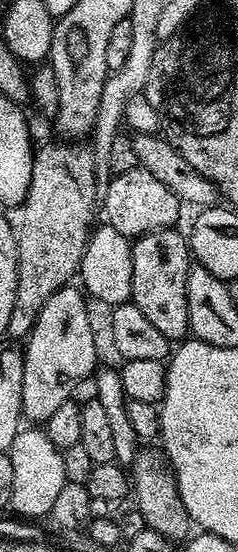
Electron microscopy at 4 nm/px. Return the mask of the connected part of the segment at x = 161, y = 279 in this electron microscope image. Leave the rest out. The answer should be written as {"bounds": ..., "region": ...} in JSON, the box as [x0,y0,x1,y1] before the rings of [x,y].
{"bounds":[131,227,194,343],"region":[[[169,227],[167,229],[159,229],[158,231],[150,231],[146,235],[135,238],[132,241],[132,258],[134,259],[134,283],[132,284],[132,300],[131,304],[138,307],[138,311],[142,311],[142,315],[146,315],[146,319],[150,319],[150,323],[153,324],[158,331],[162,331],[162,335],[166,335],[169,342],[176,343],[181,339],[187,338],[189,336],[190,330],[188,327],[188,308],[186,307],[186,279],[188,278],[188,270],[193,268],[194,261],[190,256],[190,250],[188,248],[188,238],[182,232],[179,233],[179,228]]]}

